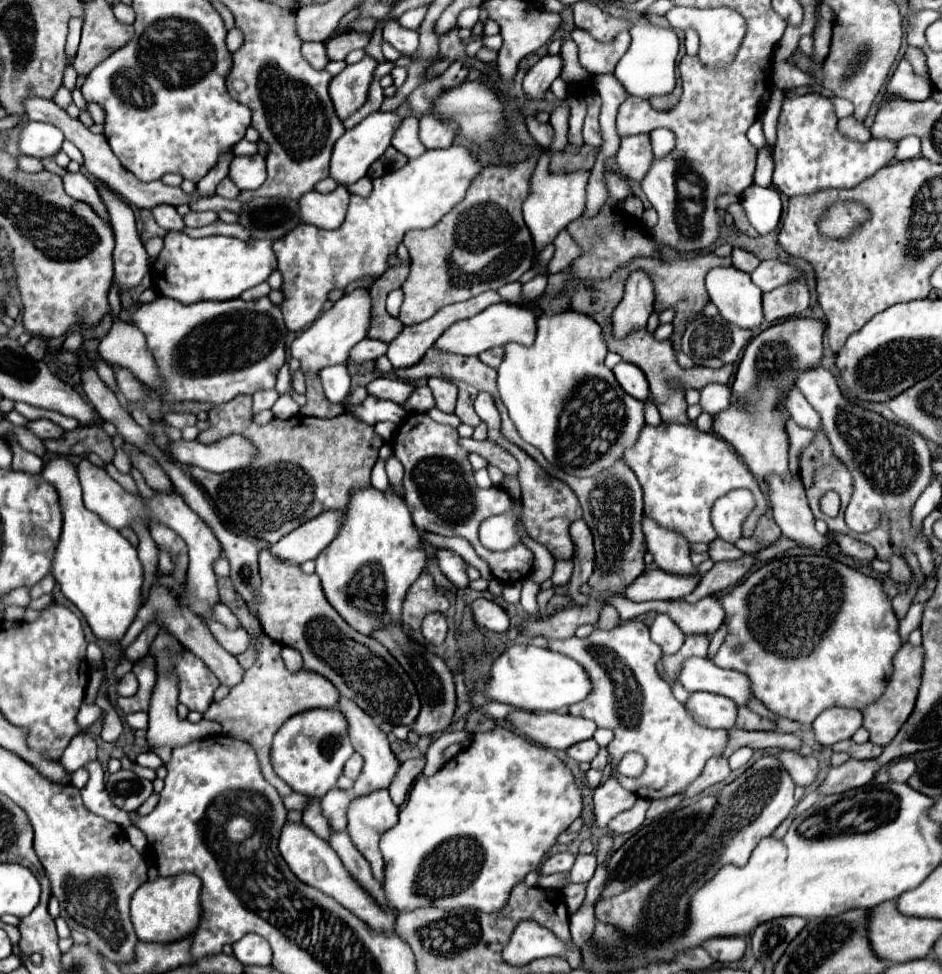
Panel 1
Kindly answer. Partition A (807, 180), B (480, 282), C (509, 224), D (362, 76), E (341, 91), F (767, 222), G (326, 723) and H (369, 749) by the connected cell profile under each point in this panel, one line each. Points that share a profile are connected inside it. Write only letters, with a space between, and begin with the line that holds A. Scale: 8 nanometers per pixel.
A
B C
D E
F
G
H

